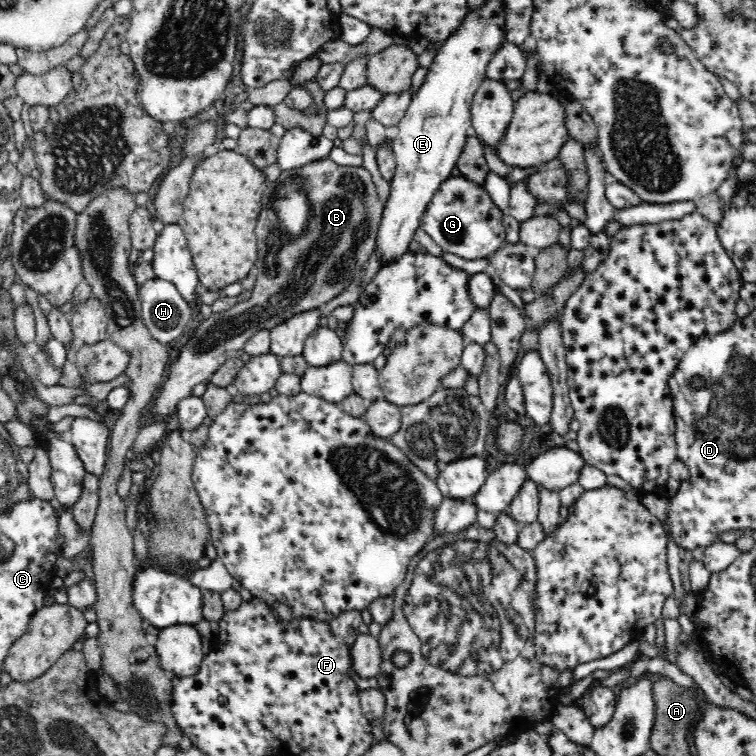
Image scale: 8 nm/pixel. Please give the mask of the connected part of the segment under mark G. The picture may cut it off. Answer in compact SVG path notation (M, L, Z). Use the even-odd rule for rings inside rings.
M451 175L432 196L419 228L427 232L443 252L451 252L466 260L476 260L488 258L507 242L502 216L502 211L494 205L484 187L462 175Z

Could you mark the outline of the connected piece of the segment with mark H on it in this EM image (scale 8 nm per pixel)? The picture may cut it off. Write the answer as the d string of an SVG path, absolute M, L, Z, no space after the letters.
M154 278L139 285L141 319L150 334L165 345L176 340L190 321L197 319L194 309L178 289L167 280Z

